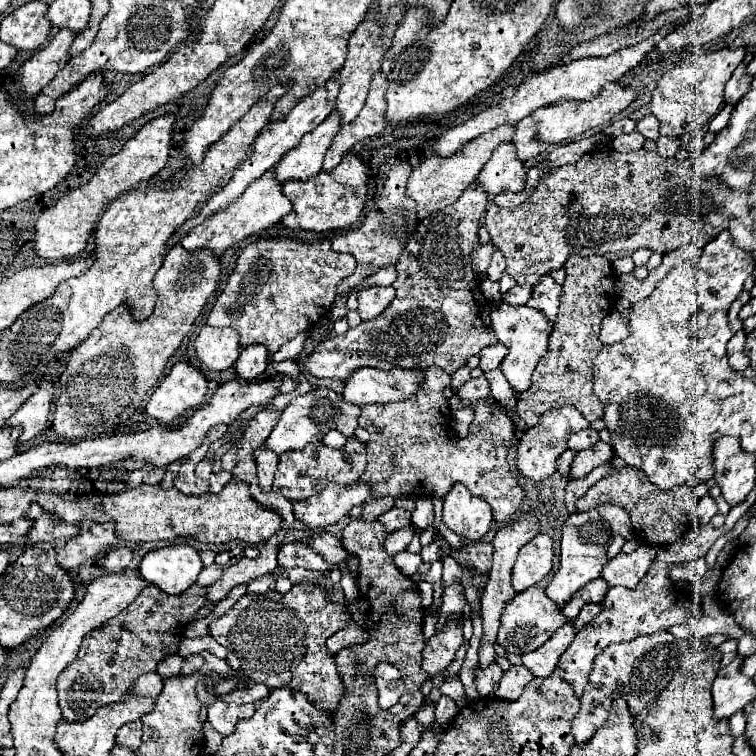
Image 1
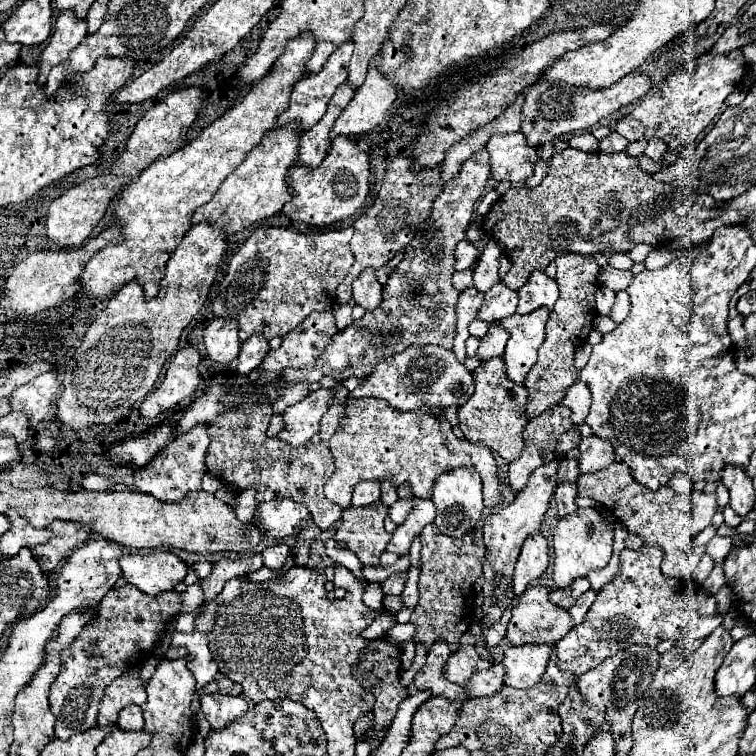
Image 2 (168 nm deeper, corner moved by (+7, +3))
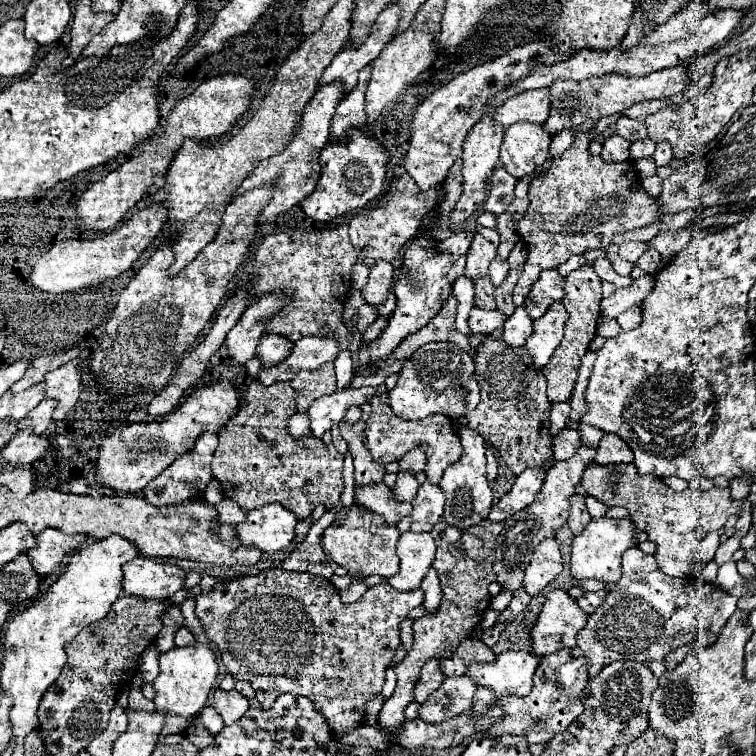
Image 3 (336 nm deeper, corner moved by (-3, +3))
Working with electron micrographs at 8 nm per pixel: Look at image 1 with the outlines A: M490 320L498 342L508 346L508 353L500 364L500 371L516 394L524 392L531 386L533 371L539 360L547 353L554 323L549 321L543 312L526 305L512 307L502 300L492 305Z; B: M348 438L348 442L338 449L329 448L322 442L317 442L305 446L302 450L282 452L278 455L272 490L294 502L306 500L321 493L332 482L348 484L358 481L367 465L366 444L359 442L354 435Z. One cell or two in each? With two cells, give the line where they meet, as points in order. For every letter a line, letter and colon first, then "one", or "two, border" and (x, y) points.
A: one
B: one

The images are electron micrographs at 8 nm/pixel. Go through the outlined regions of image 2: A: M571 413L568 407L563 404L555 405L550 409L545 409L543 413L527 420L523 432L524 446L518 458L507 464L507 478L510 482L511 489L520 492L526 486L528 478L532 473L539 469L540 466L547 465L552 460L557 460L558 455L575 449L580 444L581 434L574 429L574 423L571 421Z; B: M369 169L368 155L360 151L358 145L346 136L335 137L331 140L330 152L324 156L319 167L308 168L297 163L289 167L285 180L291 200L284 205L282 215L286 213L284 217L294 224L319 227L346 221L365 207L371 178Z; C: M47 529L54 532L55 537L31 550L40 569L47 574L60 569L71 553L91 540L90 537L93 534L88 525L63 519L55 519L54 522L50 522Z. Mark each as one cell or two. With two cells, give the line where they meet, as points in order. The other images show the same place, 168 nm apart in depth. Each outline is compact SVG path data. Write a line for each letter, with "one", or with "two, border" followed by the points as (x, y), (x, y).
A: two, border (572, 428), (566, 430), (555, 442), (555, 450), (558, 454)
B: one
C: one

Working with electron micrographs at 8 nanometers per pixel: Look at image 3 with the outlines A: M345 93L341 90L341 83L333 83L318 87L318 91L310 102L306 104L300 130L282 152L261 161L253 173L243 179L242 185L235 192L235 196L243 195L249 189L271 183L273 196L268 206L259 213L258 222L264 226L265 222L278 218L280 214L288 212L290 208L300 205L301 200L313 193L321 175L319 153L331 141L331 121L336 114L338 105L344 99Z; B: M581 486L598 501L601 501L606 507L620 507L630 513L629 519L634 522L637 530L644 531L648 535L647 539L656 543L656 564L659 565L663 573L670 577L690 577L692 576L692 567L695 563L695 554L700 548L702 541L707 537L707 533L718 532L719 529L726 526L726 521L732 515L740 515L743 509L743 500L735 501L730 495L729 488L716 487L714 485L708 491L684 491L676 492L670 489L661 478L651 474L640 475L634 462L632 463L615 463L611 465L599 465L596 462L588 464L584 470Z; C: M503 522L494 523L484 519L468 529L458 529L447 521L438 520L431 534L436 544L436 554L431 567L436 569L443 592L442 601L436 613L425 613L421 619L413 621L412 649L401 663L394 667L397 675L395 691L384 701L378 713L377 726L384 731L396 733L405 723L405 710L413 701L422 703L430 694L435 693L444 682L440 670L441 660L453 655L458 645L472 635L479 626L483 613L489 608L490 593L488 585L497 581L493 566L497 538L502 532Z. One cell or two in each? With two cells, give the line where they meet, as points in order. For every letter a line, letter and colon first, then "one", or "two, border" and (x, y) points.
A: one
B: one
C: two, border (440, 660), (435, 657), (429, 658), (421, 666), (412, 693), (414, 700)

